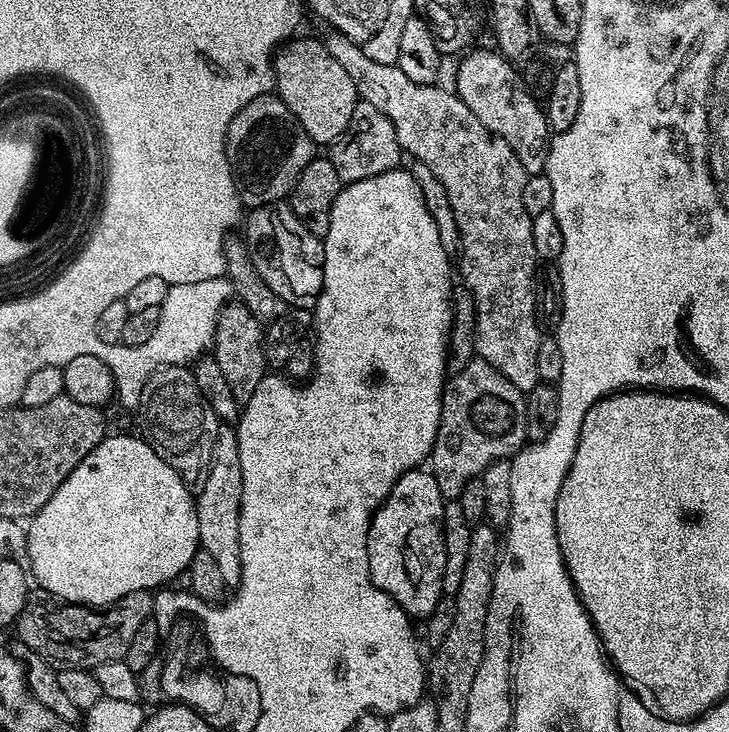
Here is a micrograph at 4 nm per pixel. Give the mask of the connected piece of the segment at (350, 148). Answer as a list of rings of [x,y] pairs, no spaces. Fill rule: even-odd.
[[[357,99],[354,114],[350,114],[350,122],[346,130],[330,146],[330,159],[334,170],[338,170],[338,178],[344,184],[353,184],[366,178],[374,178],[392,168],[401,167],[402,149],[398,142],[398,134],[394,134],[394,126],[382,110],[370,106],[370,102]]]

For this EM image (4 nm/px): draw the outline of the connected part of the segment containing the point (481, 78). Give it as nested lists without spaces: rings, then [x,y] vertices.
[[[480,48],[477,52],[471,52],[463,57],[465,60],[456,68],[456,95],[462,102],[466,102],[466,106],[470,106],[474,118],[478,118],[486,130],[501,136],[506,146],[514,150],[518,162],[522,162],[529,176],[541,175],[546,166],[550,143],[548,115],[544,113],[541,101],[525,86],[523,75],[513,61],[495,50],[487,52]]]

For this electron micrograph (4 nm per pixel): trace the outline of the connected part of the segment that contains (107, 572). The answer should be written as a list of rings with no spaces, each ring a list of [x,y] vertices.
[[[105,435],[103,442],[94,446],[94,450],[90,450],[90,454],[86,454],[86,458],[82,458],[82,462],[78,462],[78,466],[74,466],[74,470],[68,475],[66,482],[62,482],[62,486],[58,486],[58,490],[54,490],[54,498],[50,498],[50,502],[46,502],[46,506],[42,506],[42,510],[31,517],[26,531],[28,533],[26,561],[28,560],[27,567],[30,569],[31,579],[35,583],[37,580],[44,587],[41,589],[57,601],[89,606],[112,604],[118,598],[131,592],[147,592],[159,589],[161,586],[171,585],[175,576],[183,577],[187,573],[194,554],[200,548],[198,514],[193,489],[185,484],[184,479],[170,465],[162,462],[162,458],[158,458],[158,454],[150,447],[147,439],[139,440],[136,436]]]

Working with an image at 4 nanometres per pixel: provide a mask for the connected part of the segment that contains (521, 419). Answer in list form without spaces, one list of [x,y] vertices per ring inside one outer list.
[[[479,358],[472,360],[466,370],[455,373],[445,383],[444,399],[440,402],[440,425],[430,457],[430,471],[438,482],[438,490],[445,501],[455,500],[466,486],[466,482],[480,478],[485,470],[499,460],[507,460],[525,447],[528,440],[526,418],[527,402],[525,393],[519,392],[490,362]]]

